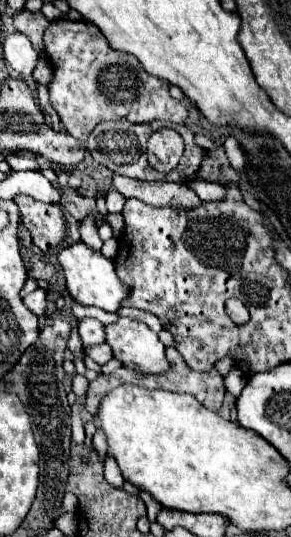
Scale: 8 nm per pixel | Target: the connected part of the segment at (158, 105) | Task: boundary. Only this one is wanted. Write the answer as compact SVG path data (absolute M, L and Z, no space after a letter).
M55 20L45 30L43 42L45 56L55 72L49 86L51 104L71 136L87 140L93 128L103 120L129 120L137 124L167 120L185 124L187 108L183 102L171 98L169 82L147 74L131 54L113 50L91 22Z

